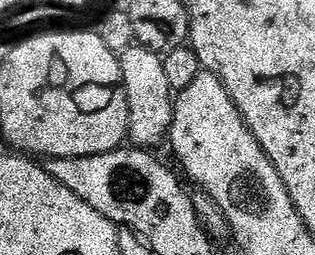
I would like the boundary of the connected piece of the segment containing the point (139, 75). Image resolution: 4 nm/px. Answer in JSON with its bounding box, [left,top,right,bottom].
[119,46,174,147]

